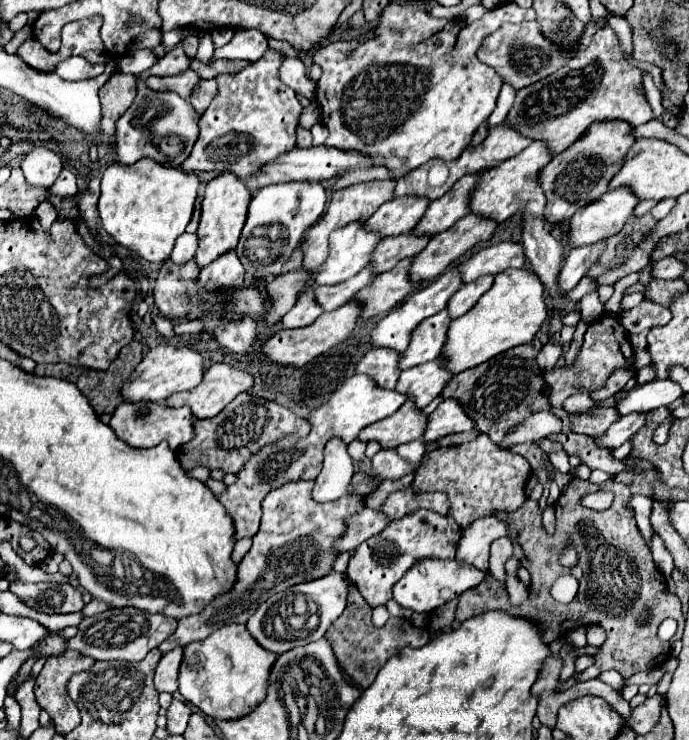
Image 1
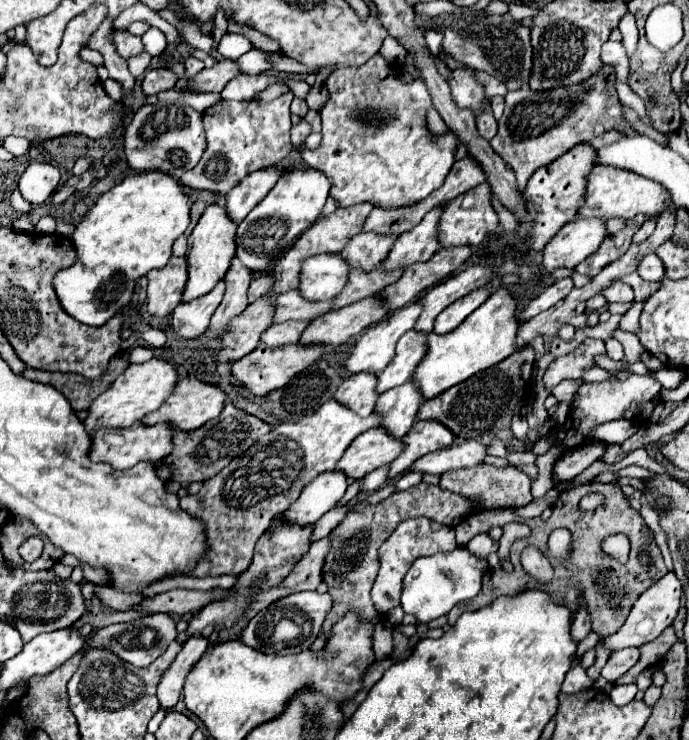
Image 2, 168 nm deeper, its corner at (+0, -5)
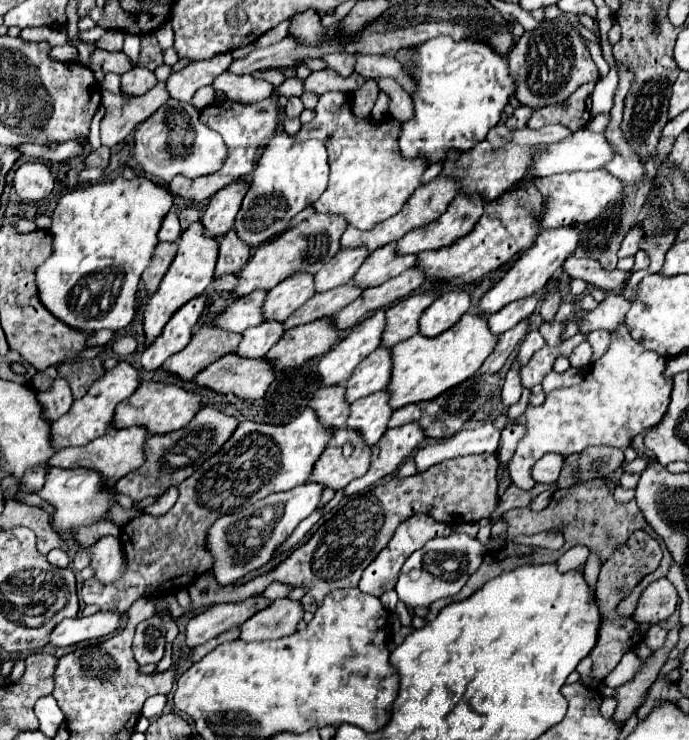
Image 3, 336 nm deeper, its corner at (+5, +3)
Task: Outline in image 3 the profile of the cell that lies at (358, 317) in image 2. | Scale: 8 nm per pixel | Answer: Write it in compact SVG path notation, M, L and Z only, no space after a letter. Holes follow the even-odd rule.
M333 318L313 320L287 330L283 338L271 348L267 358L277 370L295 368L315 356L329 352L337 340L339 328L333 324Z

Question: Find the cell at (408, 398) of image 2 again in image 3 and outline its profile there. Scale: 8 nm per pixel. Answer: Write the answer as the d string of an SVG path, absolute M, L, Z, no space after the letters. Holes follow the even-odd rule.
M379 390L365 398L359 398L351 404L351 416L347 428L355 428L367 438L367 444L377 444L379 438L387 432L387 422L395 412L391 408L391 392Z

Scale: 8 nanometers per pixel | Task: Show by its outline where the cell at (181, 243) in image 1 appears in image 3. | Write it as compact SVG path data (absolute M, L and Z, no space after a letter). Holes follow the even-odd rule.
M171 210L159 230L159 240L161 242L177 242L181 238L181 226L179 226L179 218L177 218L177 210Z

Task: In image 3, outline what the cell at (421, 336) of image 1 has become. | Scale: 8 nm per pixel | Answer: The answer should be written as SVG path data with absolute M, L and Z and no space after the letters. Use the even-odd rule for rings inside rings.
M379 346L375 352L367 356L367 360L359 364L359 368L355 368L351 380L345 382L347 400L355 402L357 398L387 388L387 382L391 380L391 372L393 372L391 348Z

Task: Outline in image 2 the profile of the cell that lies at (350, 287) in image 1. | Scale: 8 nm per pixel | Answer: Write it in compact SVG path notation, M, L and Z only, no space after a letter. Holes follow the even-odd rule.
M298 290L284 292L284 294L274 298L274 322L272 324L286 322L286 320L306 320L306 322L310 322L310 320L318 318L320 314L328 312L330 304L332 304L332 300L308 302L298 294Z

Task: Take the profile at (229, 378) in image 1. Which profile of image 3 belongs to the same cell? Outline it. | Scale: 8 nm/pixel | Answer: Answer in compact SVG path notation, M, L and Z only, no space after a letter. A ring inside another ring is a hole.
M143 382L141 388L131 396L131 400L123 400L115 410L115 426L113 428L127 428L127 426L145 426L149 434L167 434L179 430L191 422L191 418L201 408L201 394L185 390L177 384L163 384L163 382Z

